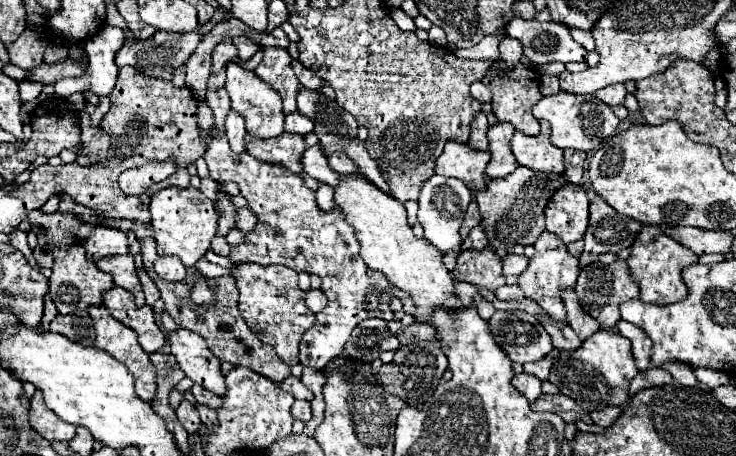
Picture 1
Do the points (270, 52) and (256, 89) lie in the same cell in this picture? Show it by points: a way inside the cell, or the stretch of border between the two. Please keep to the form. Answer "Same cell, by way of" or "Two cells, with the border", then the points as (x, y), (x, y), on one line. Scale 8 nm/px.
Two cells, with the border (255, 70), (255, 73), (267, 85), (269, 85), (269, 87), (272, 87), (282, 97), (283, 113), (286, 116)

